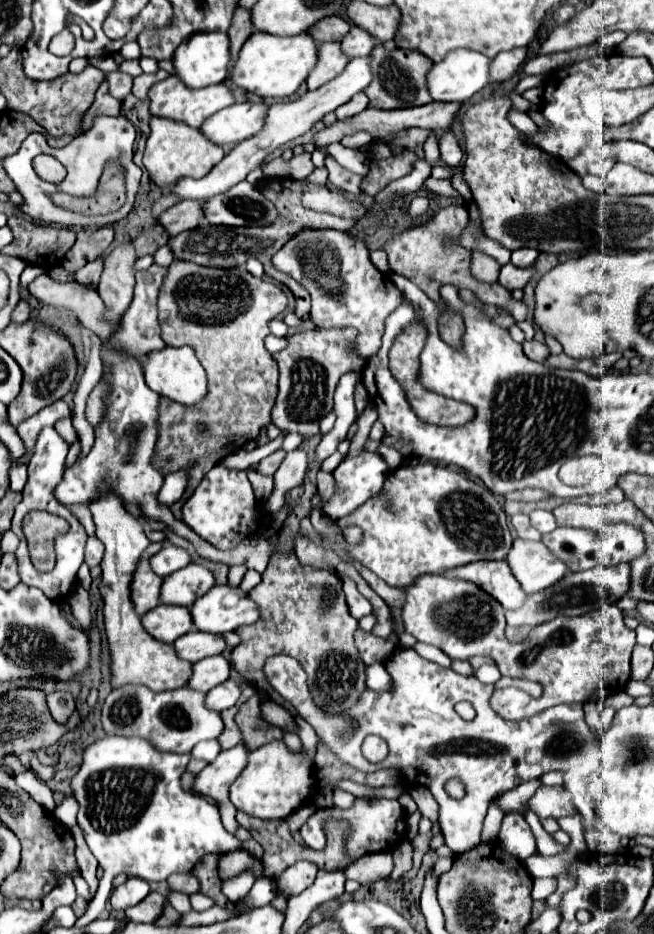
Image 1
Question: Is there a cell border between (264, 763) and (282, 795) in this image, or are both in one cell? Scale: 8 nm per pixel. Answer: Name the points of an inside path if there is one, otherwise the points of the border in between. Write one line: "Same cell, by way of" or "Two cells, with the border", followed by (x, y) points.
Same cell, by way of (272, 779)

